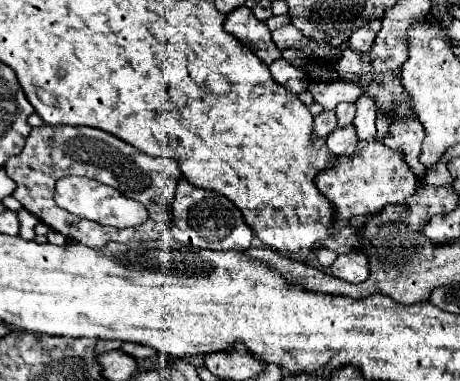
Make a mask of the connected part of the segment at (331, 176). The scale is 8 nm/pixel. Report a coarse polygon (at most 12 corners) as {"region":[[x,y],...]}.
{"region":[[370,139],[320,171],[336,219],[416,191],[400,151]]}

